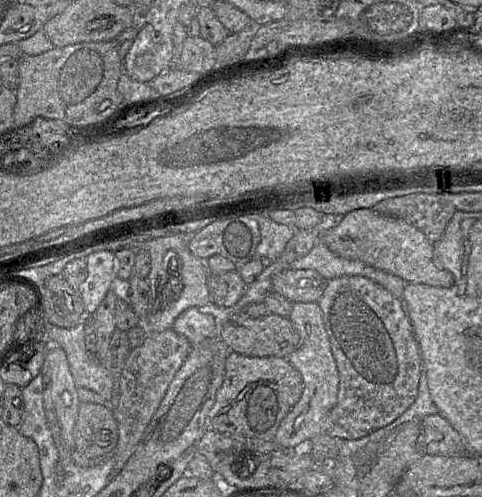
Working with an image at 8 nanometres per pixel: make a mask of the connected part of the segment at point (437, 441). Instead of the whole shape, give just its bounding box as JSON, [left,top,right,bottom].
[421,414,465,455]

